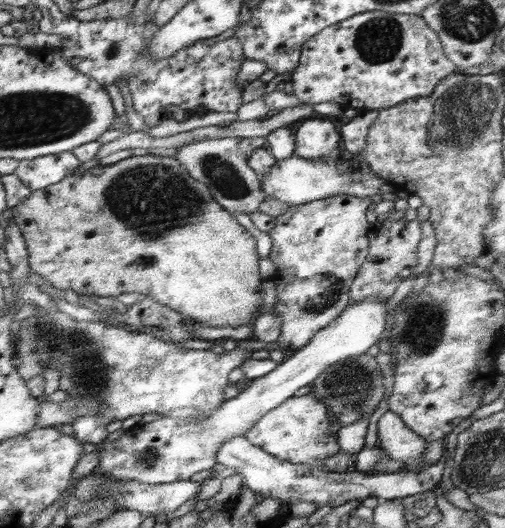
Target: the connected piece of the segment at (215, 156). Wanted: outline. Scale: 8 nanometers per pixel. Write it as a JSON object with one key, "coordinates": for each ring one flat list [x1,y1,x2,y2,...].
{"coordinates":[[205,138,179,146,175,158,186,166,193,177,210,187,211,193,227,211,251,215,258,212,267,197,261,176,249,164,251,155,258,147,259,141,253,138]]}

